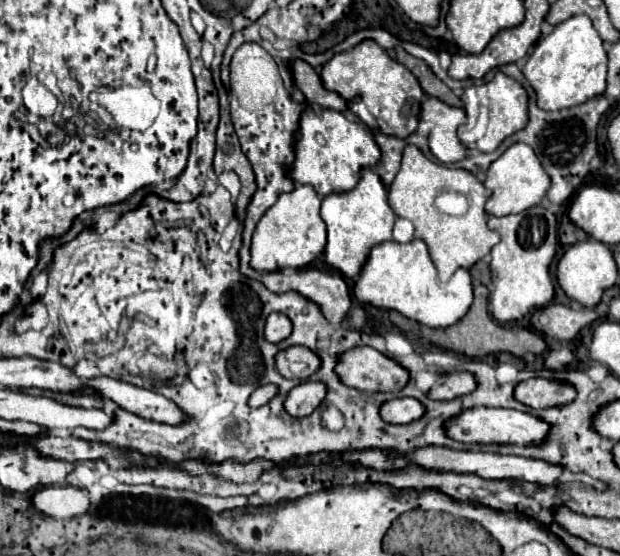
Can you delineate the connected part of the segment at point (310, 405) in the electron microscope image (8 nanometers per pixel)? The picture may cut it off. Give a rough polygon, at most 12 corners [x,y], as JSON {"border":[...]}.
{"border":[[303,381],[287,393],[283,407],[307,417],[321,405],[325,385]]}

